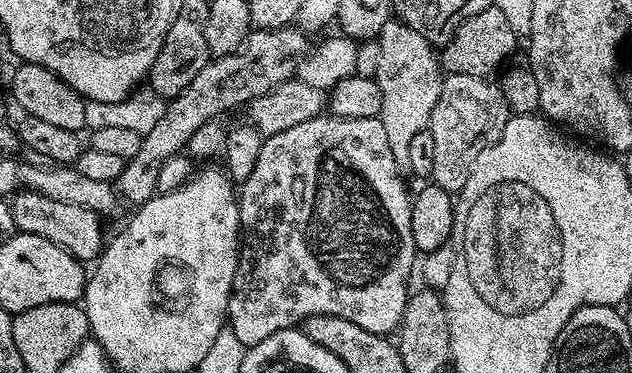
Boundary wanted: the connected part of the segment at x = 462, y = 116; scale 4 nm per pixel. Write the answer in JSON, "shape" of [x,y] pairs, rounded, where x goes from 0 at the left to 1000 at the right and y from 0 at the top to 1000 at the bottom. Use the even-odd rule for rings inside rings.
{"shape":[[[707,201],[698,228],[698,260],[685,282],[679,346],[685,357],[685,464],[682,480],[715,517],[733,509],[748,432],[777,383],[790,375],[812,300],[802,284],[788,220],[761,201]]]}

